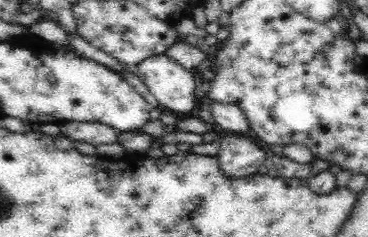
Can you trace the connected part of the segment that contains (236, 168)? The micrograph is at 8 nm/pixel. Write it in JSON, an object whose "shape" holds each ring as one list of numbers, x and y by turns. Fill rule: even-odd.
{"shape":[[225,135,218,150,219,167,225,175,242,178,257,174,259,167,265,165,267,154,241,135]]}

